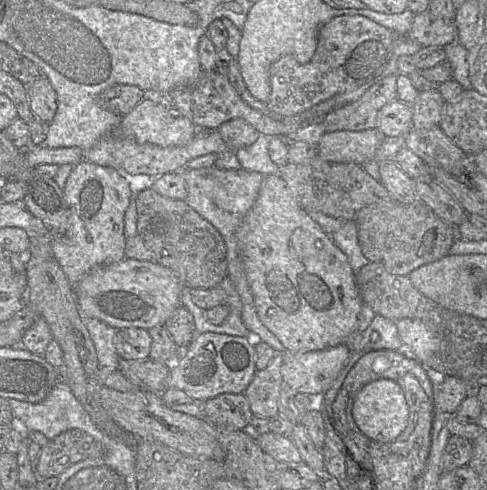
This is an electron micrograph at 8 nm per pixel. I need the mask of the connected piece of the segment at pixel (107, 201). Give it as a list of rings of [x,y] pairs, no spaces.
[[[85,159],[73,166],[64,187],[70,217],[66,233],[53,237],[55,260],[74,288],[94,269],[125,258],[124,215],[132,192],[126,178],[117,170]]]

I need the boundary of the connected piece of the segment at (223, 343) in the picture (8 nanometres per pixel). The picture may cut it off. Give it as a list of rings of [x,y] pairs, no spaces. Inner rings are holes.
[[[204,332],[197,335],[174,361],[165,389],[177,388],[186,392],[193,400],[206,401],[223,393],[244,393],[255,372],[255,346],[248,337]],[[209,342],[214,344],[215,352],[207,349]]]

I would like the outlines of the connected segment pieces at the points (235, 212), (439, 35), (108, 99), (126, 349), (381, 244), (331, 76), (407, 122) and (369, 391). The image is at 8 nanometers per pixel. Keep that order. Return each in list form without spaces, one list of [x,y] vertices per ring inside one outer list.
[[[215,165],[208,168],[183,168],[182,172],[187,185],[185,202],[202,217],[211,222],[221,233],[227,247],[228,277],[233,282],[242,302],[242,321],[250,335],[256,335],[269,344],[276,352],[285,353],[281,341],[262,323],[255,308],[254,298],[247,282],[241,250],[236,233],[244,217],[255,203],[264,175],[259,172],[219,169]]]
[[[427,10],[414,16],[408,37],[420,44],[422,48],[429,46],[445,47],[456,41],[455,20],[445,21],[433,16]]]
[[[115,84],[100,94],[100,105],[118,115],[129,113],[144,97],[136,85]]]
[[[129,327],[118,329],[115,335],[116,353],[122,359],[142,360],[149,358],[151,337],[147,329]]]
[[[396,201],[376,202],[364,207],[356,217],[358,240],[364,256],[370,262],[381,263],[392,274],[410,275],[420,266],[435,262],[450,254],[450,248],[459,238],[458,228],[440,218],[421,201],[402,204]]]
[[[360,15],[334,17],[320,28],[317,48],[308,63],[300,64],[291,55],[285,55],[271,65],[271,93],[266,104],[278,115],[297,115],[336,94],[370,81],[374,84],[394,73],[398,58],[391,30]]]
[[[393,100],[384,105],[377,114],[377,129],[385,137],[404,137],[412,128],[413,107]]]
[[[386,378],[368,383],[355,396],[353,418],[369,439],[381,443],[393,442],[408,425],[409,407],[403,389],[397,381]]]

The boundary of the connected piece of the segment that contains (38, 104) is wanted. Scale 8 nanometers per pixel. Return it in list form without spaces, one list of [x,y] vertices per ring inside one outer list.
[[[41,75],[27,86],[27,95],[33,114],[45,125],[49,124],[57,110],[57,95],[50,81]]]

